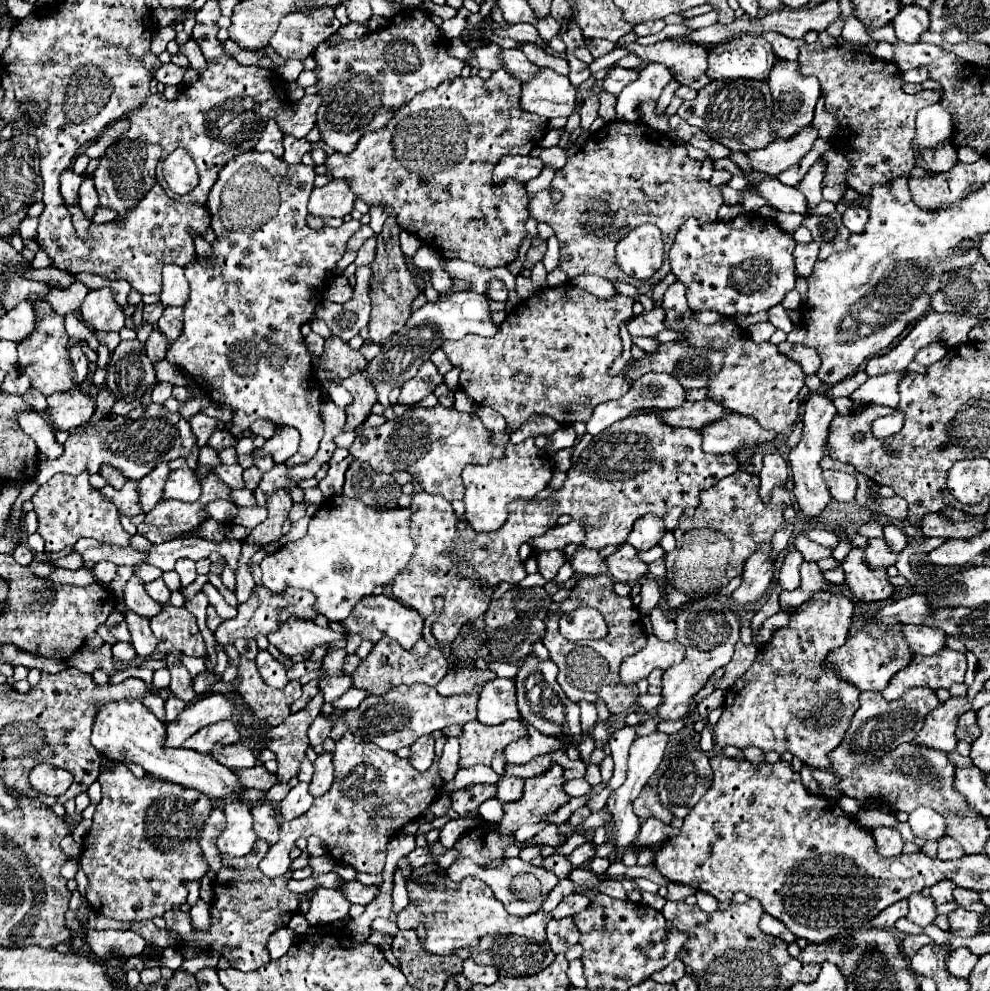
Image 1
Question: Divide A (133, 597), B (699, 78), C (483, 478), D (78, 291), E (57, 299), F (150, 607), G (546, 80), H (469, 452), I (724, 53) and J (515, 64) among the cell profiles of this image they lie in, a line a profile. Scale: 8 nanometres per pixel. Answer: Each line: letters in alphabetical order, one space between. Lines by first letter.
A F
B
C
D E
G
H
I
J

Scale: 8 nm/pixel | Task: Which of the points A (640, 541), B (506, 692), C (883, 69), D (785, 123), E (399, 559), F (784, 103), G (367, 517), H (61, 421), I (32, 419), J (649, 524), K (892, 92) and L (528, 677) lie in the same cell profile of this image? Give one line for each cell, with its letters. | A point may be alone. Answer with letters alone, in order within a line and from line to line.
A J
B
C K
D F
E G
H
I
L

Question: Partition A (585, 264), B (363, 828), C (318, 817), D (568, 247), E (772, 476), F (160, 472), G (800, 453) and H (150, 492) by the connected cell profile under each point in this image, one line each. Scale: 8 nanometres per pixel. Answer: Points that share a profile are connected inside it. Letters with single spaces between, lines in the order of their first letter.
A D
B C
E
F H
G

